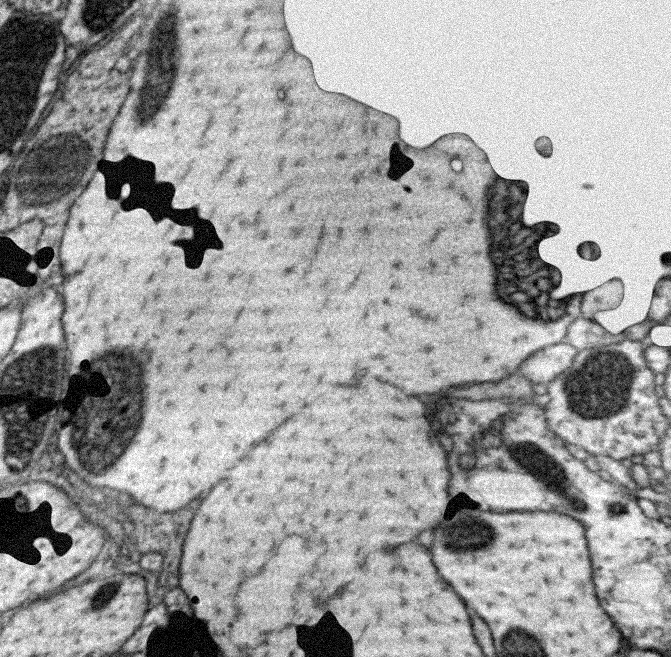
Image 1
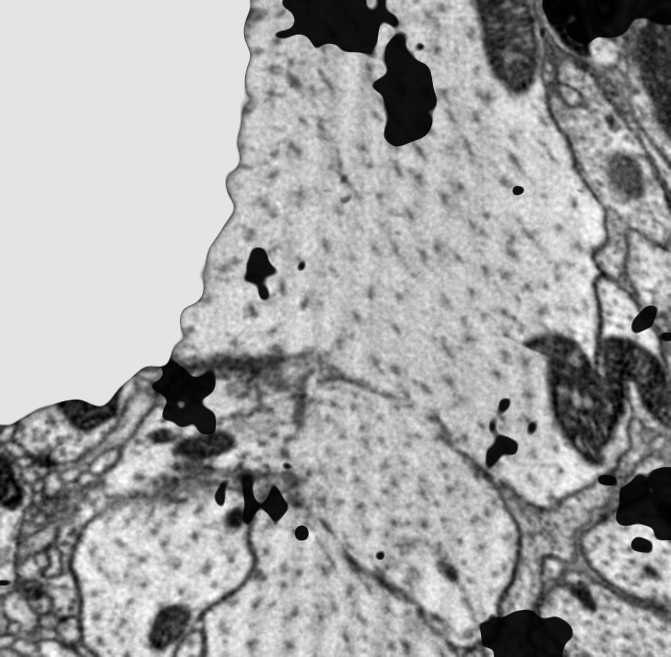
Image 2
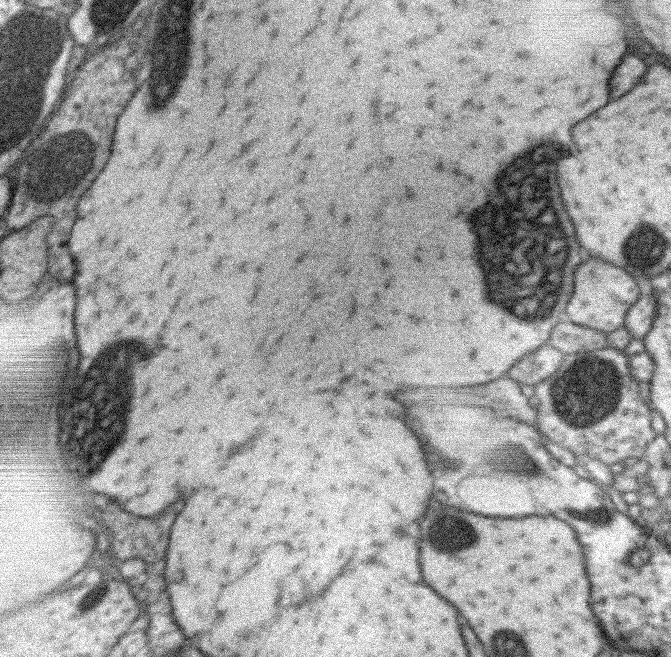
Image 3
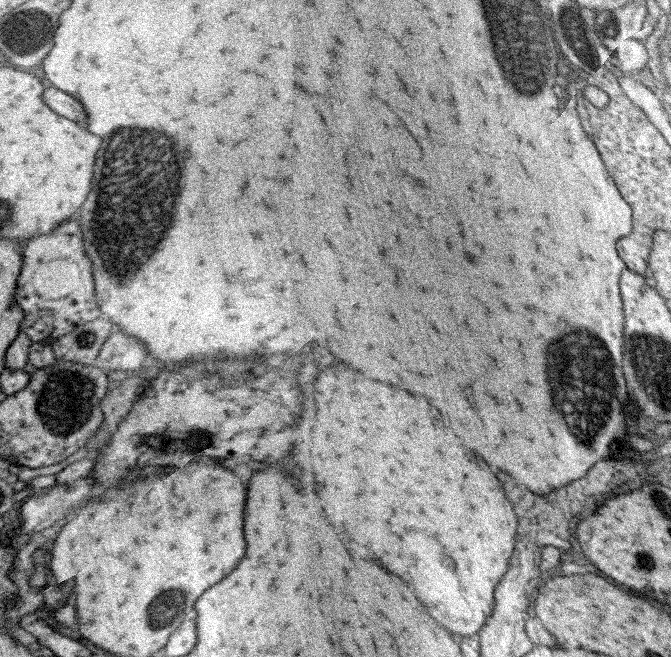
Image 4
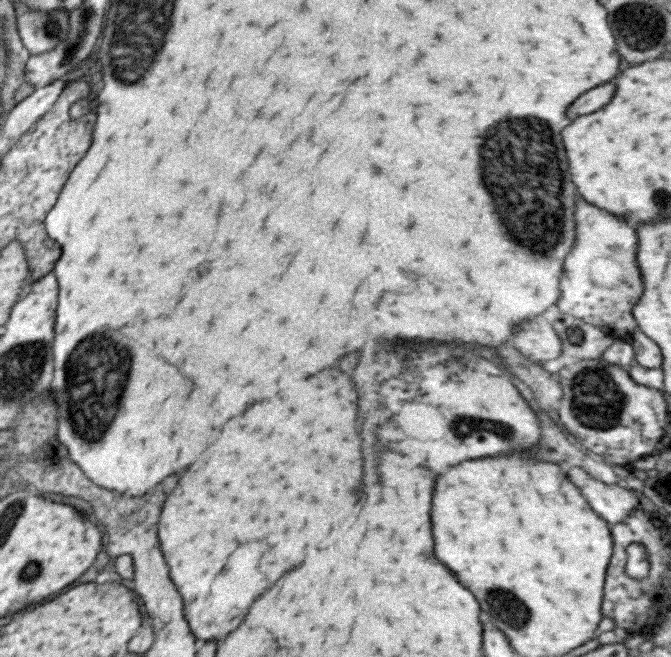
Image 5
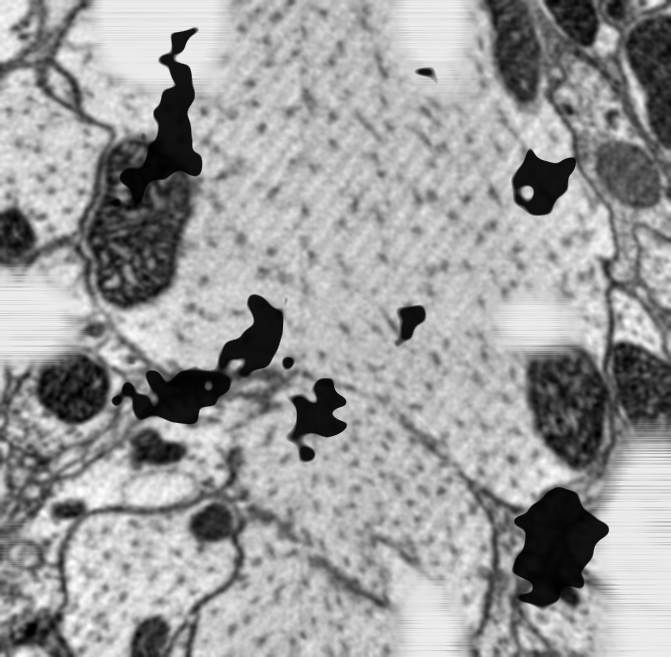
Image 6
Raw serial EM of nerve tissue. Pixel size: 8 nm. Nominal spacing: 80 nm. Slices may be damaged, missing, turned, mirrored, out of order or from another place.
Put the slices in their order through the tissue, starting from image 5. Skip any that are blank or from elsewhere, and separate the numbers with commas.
5, 4, 2, 6, 3, 1

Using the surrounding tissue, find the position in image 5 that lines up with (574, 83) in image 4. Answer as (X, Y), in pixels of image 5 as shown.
(88, 76)

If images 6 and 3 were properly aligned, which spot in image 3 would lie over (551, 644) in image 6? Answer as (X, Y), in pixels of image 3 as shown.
(106, 650)

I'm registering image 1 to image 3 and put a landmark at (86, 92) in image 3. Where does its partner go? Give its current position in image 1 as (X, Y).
(73, 98)

